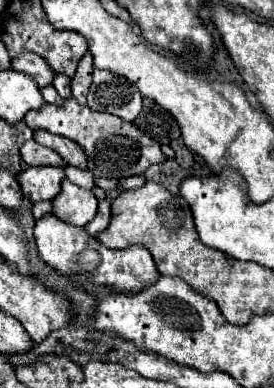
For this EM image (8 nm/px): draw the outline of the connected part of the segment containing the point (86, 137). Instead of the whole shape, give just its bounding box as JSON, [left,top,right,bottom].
[24,98,164,180]

